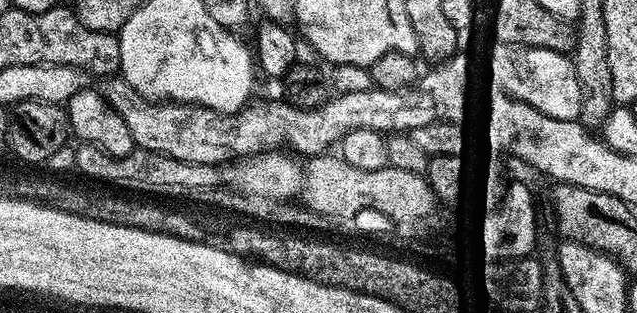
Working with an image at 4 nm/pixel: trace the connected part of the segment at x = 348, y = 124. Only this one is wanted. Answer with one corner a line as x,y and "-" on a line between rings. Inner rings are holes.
454,54
449,60
440,61
434,67
437,68
434,72
429,72
426,76
424,73
416,84
402,92
388,92
382,88
372,87
368,92
333,96
317,108
300,107
290,102
280,104
277,100
261,100
258,104
250,102
235,113
222,114
210,108
203,108
200,104
151,101
134,90
124,78
113,78
108,81
107,99
121,115
123,122
127,122
127,130
131,130
131,138
136,147
145,148
148,152
167,154
183,162
223,165
238,158
252,158
259,152
272,152
282,146
292,151
301,151
307,157
320,156
328,153
332,149
329,147
332,144
334,147
346,132
359,128
375,130
382,134
403,134
419,126
437,123
433,116
449,116
445,123
457,124
457,116
461,116
461,104
465,104
465,96
461,96
461,92
465,92
465,84
469,84
469,77
475,74
472,62
461,55

